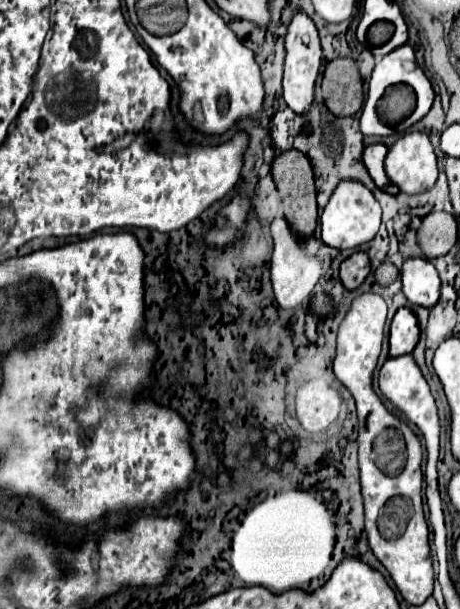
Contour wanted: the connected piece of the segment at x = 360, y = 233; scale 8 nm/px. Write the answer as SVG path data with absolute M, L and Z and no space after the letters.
M341 181L331 193L331 199L323 209L319 223L321 223L321 237L329 247L353 249L371 241L377 235L381 225L381 207L373 197L373 193L363 183Z

